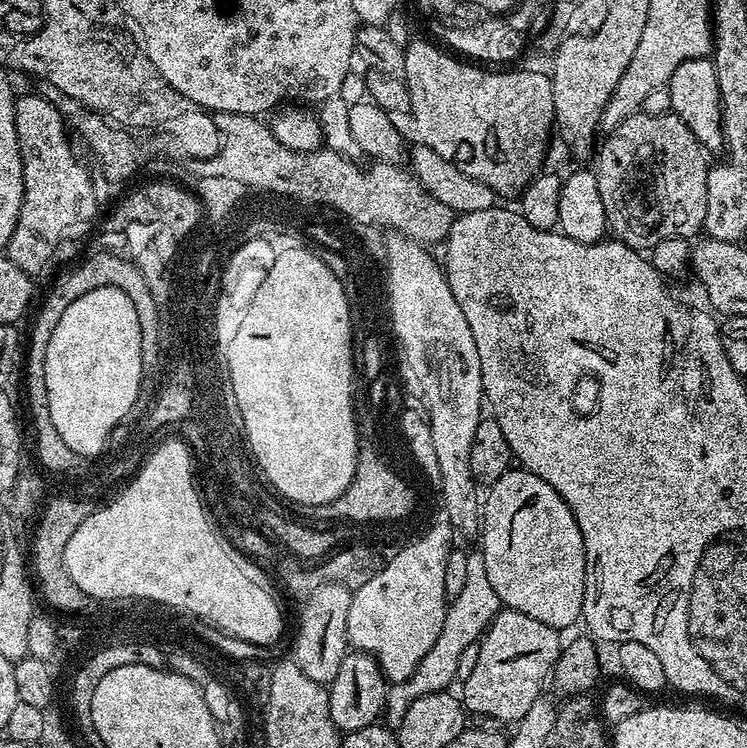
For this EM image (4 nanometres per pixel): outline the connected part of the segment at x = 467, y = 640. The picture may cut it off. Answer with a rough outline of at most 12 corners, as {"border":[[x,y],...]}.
{"border":[[468,552],[465,584],[410,678],[391,683],[390,729],[412,702],[449,689],[460,658],[502,605],[482,552]]}

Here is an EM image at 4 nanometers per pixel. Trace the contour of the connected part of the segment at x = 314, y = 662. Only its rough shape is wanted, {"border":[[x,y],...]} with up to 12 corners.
{"border":[[343,584],[311,589],[291,655],[327,686],[350,648]]}

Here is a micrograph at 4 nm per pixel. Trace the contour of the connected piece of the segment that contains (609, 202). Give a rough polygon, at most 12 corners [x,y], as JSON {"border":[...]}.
{"border":[[636,112],[594,156],[629,250],[699,237],[709,153],[675,112]]}

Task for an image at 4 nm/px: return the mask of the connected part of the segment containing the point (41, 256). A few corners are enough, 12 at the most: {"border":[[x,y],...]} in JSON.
{"border":[[17,95],[24,197],[6,255],[36,278],[96,216],[63,114]]}

